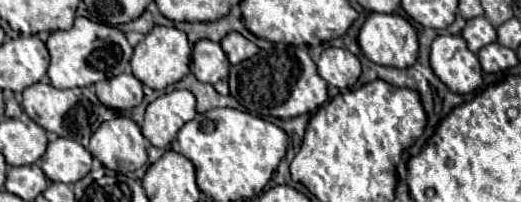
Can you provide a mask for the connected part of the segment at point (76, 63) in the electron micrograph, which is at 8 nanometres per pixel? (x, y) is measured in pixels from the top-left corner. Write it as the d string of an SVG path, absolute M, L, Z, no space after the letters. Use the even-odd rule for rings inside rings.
M78 17L72 29L68 31L54 31L50 39L46 41L46 47L50 53L48 77L50 77L50 83L58 89L88 87L102 79L120 75L126 71L132 51L134 51L120 29L110 27L110 25L92 23L86 17Z

